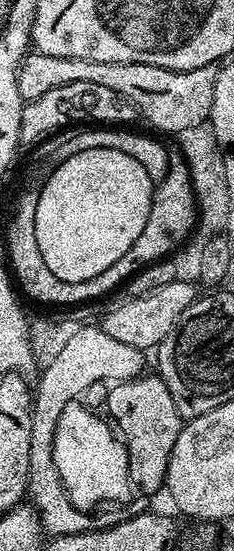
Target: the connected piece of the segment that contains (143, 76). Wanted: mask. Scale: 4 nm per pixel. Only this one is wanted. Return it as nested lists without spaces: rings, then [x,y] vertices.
[[[30,52],[17,69],[17,87],[22,103],[39,99],[45,92],[60,88],[65,84],[87,81],[103,84],[119,96],[123,96],[134,106],[138,115],[144,117],[157,130],[166,130],[177,136],[181,130],[200,126],[211,112],[215,96],[216,65],[194,70],[168,70],[151,64],[138,62],[100,62],[99,60],[75,60],[63,56],[47,56]]]

